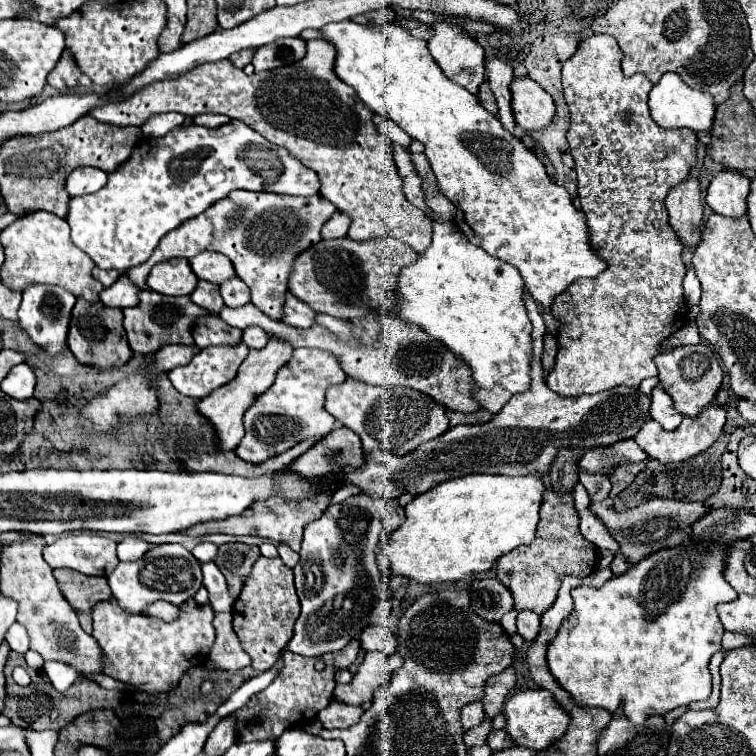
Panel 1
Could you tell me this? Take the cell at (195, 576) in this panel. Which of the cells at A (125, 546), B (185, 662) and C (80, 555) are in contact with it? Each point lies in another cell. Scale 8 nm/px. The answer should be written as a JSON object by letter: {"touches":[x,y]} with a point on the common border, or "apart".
{"A":{"touches":[139,559]},"B":{"touches":[125,611]},"C":{"touches":[113,569]}}

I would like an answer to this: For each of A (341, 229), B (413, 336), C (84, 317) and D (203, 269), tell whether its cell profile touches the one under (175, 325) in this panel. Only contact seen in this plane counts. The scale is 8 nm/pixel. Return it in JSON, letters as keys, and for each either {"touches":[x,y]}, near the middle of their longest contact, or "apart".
{"A":"apart","B":{"touches":[198,305]},"C":{"touches":[125,332]},"D":"apart"}

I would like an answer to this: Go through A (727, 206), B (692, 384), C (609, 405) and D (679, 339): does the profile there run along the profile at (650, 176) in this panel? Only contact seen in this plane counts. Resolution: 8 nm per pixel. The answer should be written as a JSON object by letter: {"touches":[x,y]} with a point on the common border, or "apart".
{"A":"apart","B":{"touches":[655,363]},"C":{"touches":[585,393]},"D":{"touches":[671,336]}}

